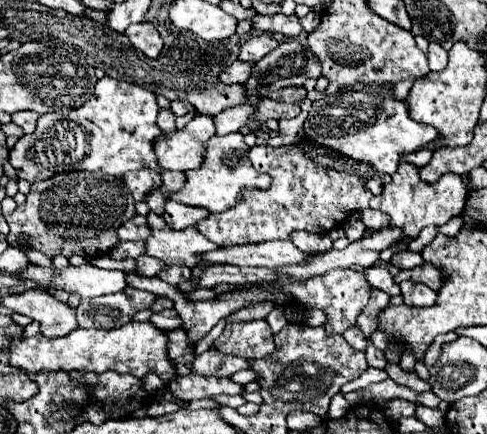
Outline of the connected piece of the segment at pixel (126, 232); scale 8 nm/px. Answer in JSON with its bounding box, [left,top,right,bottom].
[117,216,149,240]

